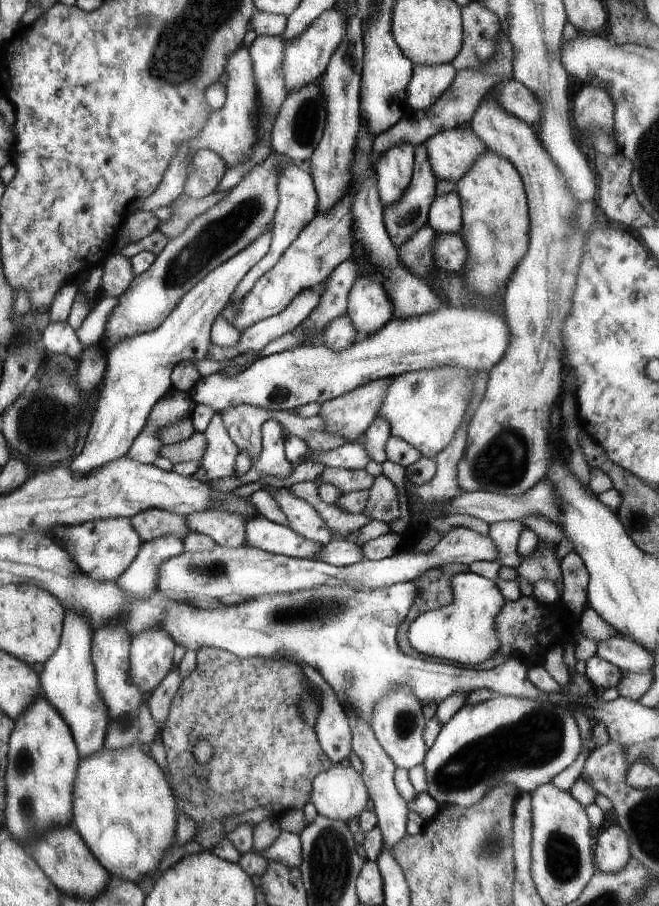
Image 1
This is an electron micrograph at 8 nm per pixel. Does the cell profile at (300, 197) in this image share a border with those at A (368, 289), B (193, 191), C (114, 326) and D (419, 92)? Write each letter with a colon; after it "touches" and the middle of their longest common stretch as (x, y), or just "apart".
A: apart
B: apart
C: touches (275, 186)
D: apart

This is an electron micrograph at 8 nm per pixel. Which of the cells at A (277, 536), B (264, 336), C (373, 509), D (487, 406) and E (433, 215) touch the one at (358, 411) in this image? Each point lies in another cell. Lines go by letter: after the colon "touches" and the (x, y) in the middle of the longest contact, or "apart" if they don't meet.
A: apart
B: apart
C: apart
D: apart
E: apart

